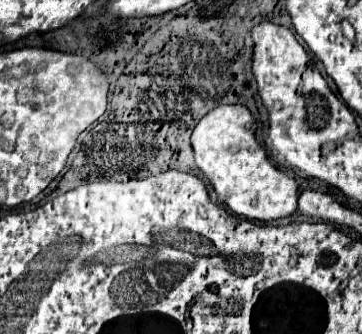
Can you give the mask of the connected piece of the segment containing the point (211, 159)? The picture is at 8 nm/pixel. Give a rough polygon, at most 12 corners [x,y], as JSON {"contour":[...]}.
{"contour":[[245,106],[207,112],[197,168],[237,216],[297,210],[299,184],[269,162]]}

